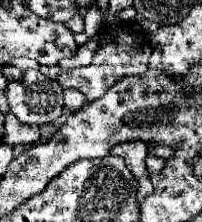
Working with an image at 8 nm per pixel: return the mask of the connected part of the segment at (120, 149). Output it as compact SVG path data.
M126 141L126 143L118 143L110 149L110 155L118 155L126 161L126 167L132 171L134 179L138 181L138 203L142 199L146 199L152 191L154 191L154 185L150 183L148 179L148 169L146 169L146 155L148 155L148 149L146 149L146 143L144 141Z

